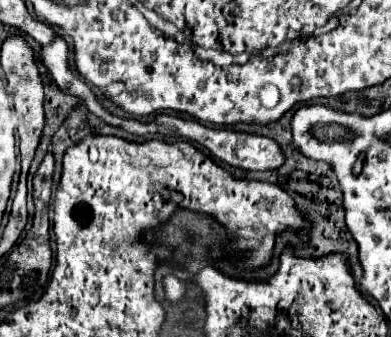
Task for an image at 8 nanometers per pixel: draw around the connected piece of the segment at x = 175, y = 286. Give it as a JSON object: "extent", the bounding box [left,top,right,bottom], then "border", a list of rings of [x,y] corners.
{"extent":[165,276,185,300],"border":[[[167,276],[165,278],[165,292],[167,292],[167,300],[183,300],[183,288],[185,284],[179,282],[175,276]]]}

